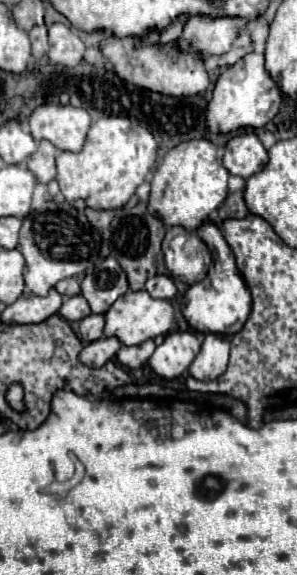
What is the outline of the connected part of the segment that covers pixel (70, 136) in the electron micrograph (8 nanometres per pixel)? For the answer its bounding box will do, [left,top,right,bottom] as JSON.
[30,104,90,152]

